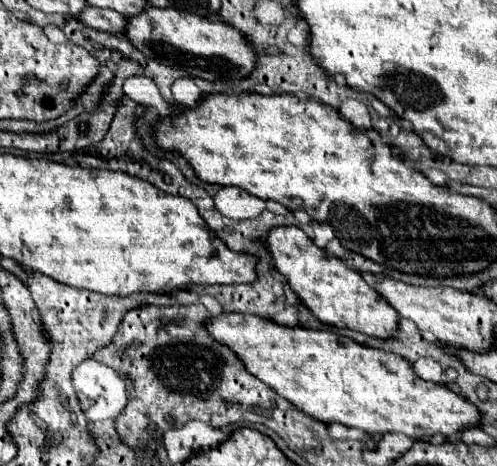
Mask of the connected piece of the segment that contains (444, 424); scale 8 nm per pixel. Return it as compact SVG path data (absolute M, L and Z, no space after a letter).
M222 313L208 321L206 329L216 341L232 347L254 377L328 425L342 423L366 433L406 433L412 439L440 433L448 439L480 423L476 405L442 383L420 379L412 365L396 353L364 347L336 333L284 327L244 313Z

